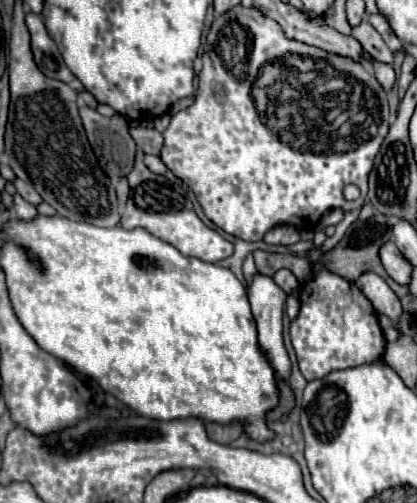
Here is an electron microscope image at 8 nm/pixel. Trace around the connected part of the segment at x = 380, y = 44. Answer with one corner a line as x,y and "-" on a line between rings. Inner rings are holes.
364,19
358,27
352,29
352,37
376,59
376,61
382,61
382,63
392,63
394,59
394,53
384,45
384,39
380,37
380,33

